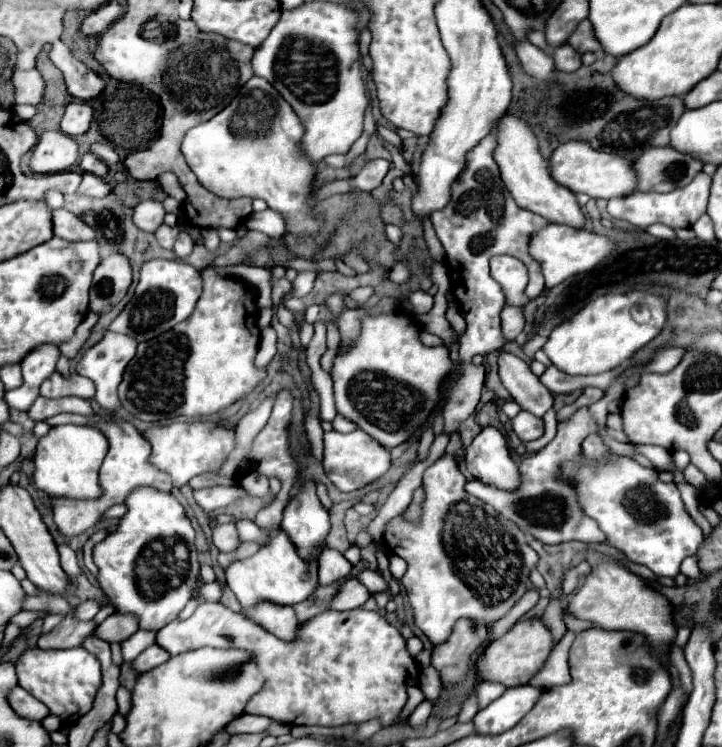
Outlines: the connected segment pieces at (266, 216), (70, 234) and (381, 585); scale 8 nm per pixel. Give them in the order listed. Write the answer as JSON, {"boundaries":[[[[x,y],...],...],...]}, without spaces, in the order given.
{"boundaries":[[[[265,210],[265,212],[251,212],[249,218],[245,220],[245,226],[249,230],[257,230],[263,232],[271,238],[283,238],[285,236],[285,222],[283,216],[277,216],[277,212],[273,210]]],[[[59,208],[53,210],[53,232],[55,236],[63,238],[63,240],[93,240],[95,238],[95,230],[85,224],[79,216],[75,216],[73,212]]],[[[363,570],[359,576],[359,582],[363,582],[363,586],[367,586],[367,590],[371,590],[371,594],[375,592],[385,592],[387,590],[387,582],[385,578],[381,576],[379,570]]]]}

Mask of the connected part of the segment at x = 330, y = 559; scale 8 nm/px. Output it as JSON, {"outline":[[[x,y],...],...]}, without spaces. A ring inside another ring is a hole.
{"outline":[[[327,548],[319,558],[319,586],[329,586],[335,580],[347,578],[351,572],[351,564],[337,550]]]}

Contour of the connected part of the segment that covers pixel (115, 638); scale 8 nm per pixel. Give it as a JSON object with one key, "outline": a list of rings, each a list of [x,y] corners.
{"outline":[[[115,612],[115,614],[111,614],[107,620],[103,620],[95,628],[95,636],[111,644],[111,642],[123,642],[123,640],[127,640],[137,630],[139,630],[139,626],[137,626],[135,618]]]}

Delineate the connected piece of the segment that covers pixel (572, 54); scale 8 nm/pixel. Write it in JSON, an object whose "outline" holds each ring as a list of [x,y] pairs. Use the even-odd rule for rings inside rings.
{"outline":[[[571,44],[555,48],[553,58],[555,58],[555,68],[561,72],[575,72],[581,66],[581,54]]]}

